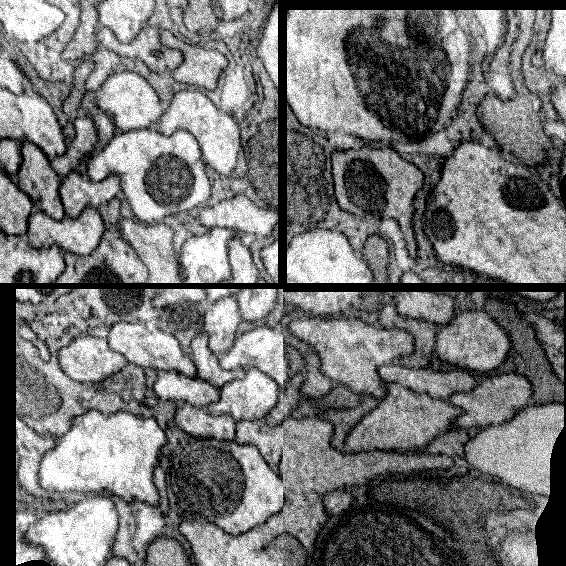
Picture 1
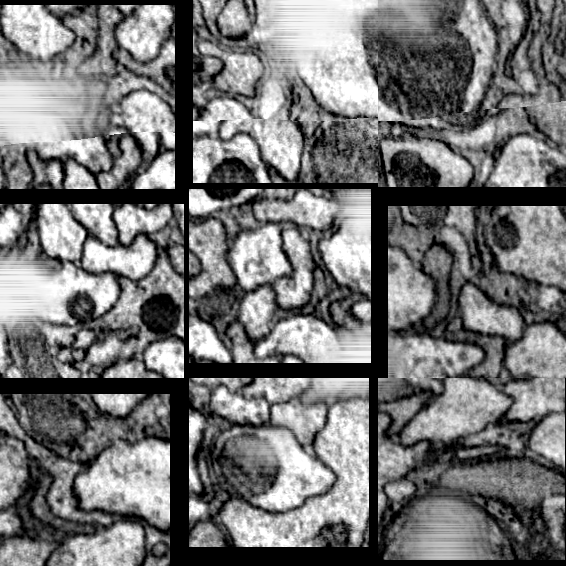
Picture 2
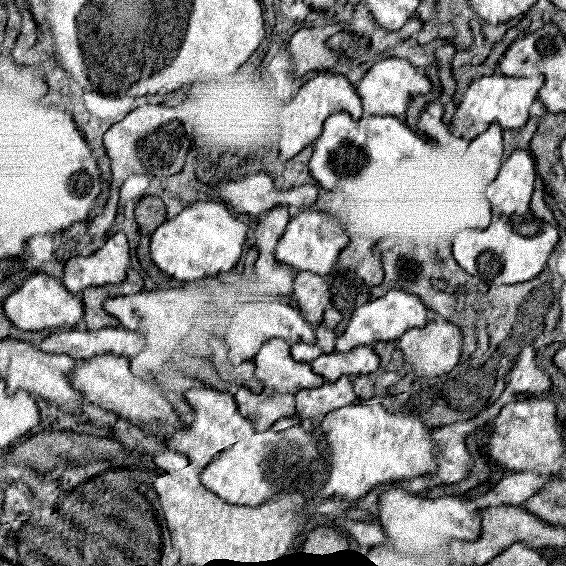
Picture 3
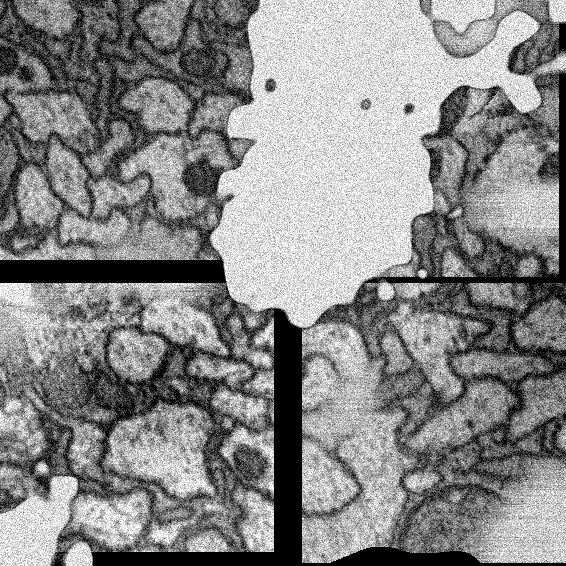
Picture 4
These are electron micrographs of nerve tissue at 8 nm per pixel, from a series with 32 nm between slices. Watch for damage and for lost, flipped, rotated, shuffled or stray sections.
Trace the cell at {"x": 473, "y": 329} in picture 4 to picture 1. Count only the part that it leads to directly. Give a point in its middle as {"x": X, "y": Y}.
{"x": 350, "y": 351}

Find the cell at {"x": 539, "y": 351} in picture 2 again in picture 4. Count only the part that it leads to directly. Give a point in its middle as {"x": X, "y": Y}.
{"x": 551, "y": 325}

